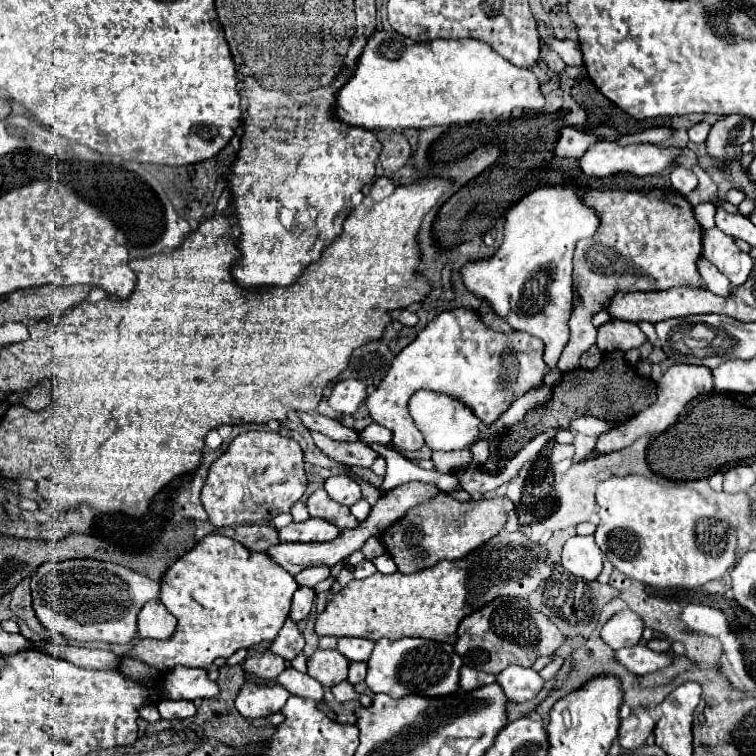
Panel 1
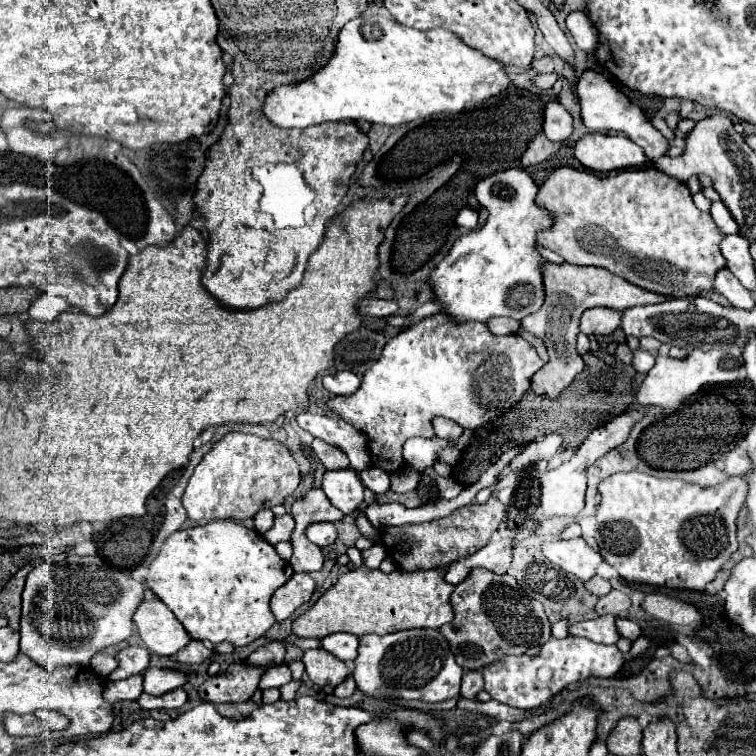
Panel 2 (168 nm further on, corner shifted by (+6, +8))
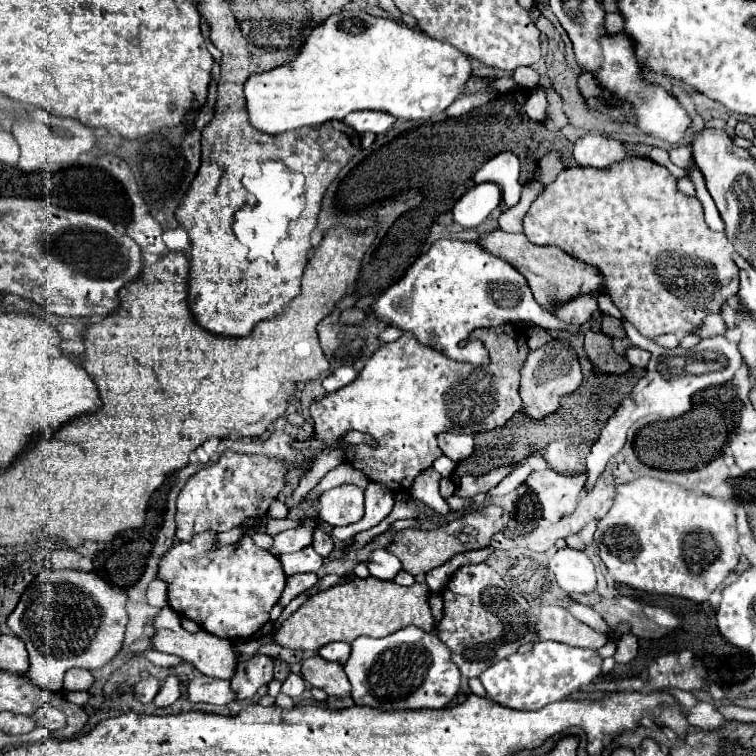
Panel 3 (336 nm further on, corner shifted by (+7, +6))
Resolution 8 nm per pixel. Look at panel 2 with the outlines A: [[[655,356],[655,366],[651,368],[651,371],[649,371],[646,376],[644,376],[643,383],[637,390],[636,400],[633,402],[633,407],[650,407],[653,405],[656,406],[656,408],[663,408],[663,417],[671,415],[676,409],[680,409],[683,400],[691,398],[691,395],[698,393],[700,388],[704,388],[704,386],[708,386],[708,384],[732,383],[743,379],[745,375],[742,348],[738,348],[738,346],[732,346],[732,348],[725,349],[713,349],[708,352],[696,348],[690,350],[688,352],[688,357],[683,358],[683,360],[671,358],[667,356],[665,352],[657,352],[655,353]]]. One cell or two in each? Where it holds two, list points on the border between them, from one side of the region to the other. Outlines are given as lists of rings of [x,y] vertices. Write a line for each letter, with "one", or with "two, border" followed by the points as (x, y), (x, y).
A: one

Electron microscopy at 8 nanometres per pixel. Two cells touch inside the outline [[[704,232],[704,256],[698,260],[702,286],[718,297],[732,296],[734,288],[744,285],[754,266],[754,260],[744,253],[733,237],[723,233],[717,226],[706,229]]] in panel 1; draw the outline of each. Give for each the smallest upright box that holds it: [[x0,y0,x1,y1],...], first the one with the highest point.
[[704,226,754,288],[697,259,734,297]]

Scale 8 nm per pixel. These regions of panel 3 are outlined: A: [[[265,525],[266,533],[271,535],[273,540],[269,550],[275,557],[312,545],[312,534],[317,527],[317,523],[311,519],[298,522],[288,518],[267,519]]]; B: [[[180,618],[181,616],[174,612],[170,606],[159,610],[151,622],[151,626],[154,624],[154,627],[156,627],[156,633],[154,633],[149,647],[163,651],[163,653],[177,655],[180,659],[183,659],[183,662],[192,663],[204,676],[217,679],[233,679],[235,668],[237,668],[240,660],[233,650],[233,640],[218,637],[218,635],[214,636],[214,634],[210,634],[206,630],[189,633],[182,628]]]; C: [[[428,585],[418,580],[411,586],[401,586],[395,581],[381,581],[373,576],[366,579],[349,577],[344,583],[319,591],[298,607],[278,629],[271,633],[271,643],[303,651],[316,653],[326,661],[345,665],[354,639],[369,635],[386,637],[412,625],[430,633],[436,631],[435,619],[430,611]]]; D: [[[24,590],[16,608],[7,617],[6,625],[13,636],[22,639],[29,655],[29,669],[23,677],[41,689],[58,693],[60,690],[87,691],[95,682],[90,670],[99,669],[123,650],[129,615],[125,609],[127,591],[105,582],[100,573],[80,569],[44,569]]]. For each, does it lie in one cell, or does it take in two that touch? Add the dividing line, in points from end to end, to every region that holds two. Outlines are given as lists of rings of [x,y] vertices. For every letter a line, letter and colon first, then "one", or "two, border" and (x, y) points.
A: two, border (301, 522), (293, 529), (282, 530), (272, 536)
B: one
C: two, border (350, 644), (344, 641), (332, 641), (324, 644), (315, 652)
D: two, border (89, 670), (81, 667), (70, 668), (62, 677), (63, 687)

